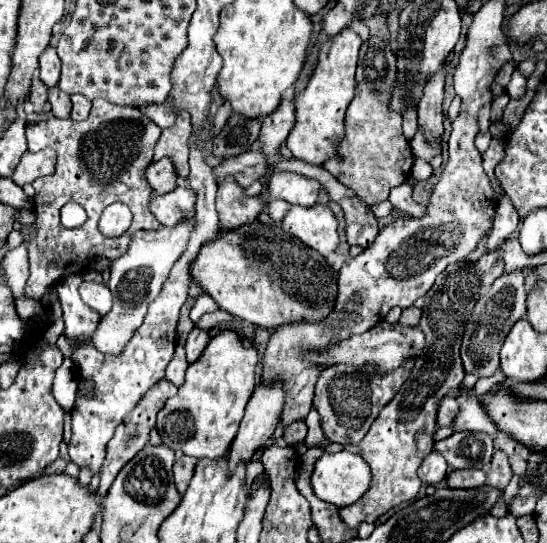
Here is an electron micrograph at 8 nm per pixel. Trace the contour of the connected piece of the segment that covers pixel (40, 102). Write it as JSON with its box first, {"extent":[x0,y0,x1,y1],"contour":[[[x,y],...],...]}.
{"extent":[28,76,50,114],"contour":[[[38,76],[32,80],[32,90],[28,94],[28,100],[34,104],[36,114],[50,112],[50,102],[48,102],[48,88],[44,82],[38,80]]]}

